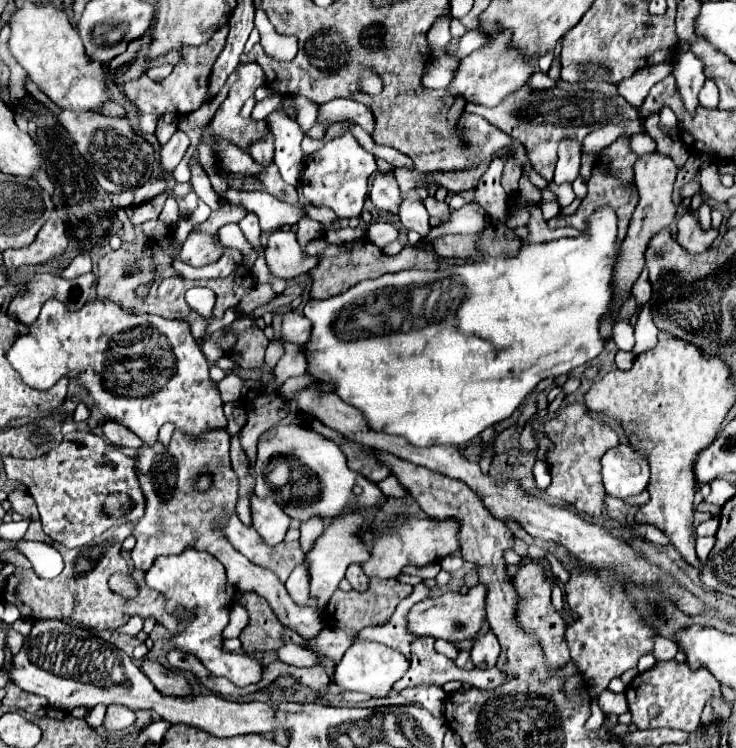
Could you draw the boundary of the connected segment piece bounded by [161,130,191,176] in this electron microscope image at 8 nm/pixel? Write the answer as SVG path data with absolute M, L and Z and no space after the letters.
M177 130L171 140L163 146L161 150L161 166L163 166L163 176L169 176L175 166L181 162L181 158L185 156L187 148L189 148L189 136L183 130Z

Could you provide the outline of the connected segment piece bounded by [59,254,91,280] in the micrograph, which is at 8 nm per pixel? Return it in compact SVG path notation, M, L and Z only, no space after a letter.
M79 254L77 258L73 258L73 262L59 276L67 278L67 280L73 280L73 278L77 278L81 274L87 274L87 272L91 272L91 258Z

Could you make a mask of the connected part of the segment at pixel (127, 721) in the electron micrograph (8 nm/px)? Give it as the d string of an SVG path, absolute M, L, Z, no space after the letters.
M107 706L107 714L105 714L105 730L109 732L117 732L117 730L125 730L135 722L135 712L125 708L125 706Z

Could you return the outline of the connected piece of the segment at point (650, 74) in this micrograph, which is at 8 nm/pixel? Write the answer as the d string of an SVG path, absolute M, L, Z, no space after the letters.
M657 64L657 66L649 66L643 68L639 72L635 72L631 78L625 78L621 84L617 84L619 94L635 108L639 108L639 104L643 104L643 100L647 98L647 92L659 82L663 80L667 74L671 74L671 64Z

